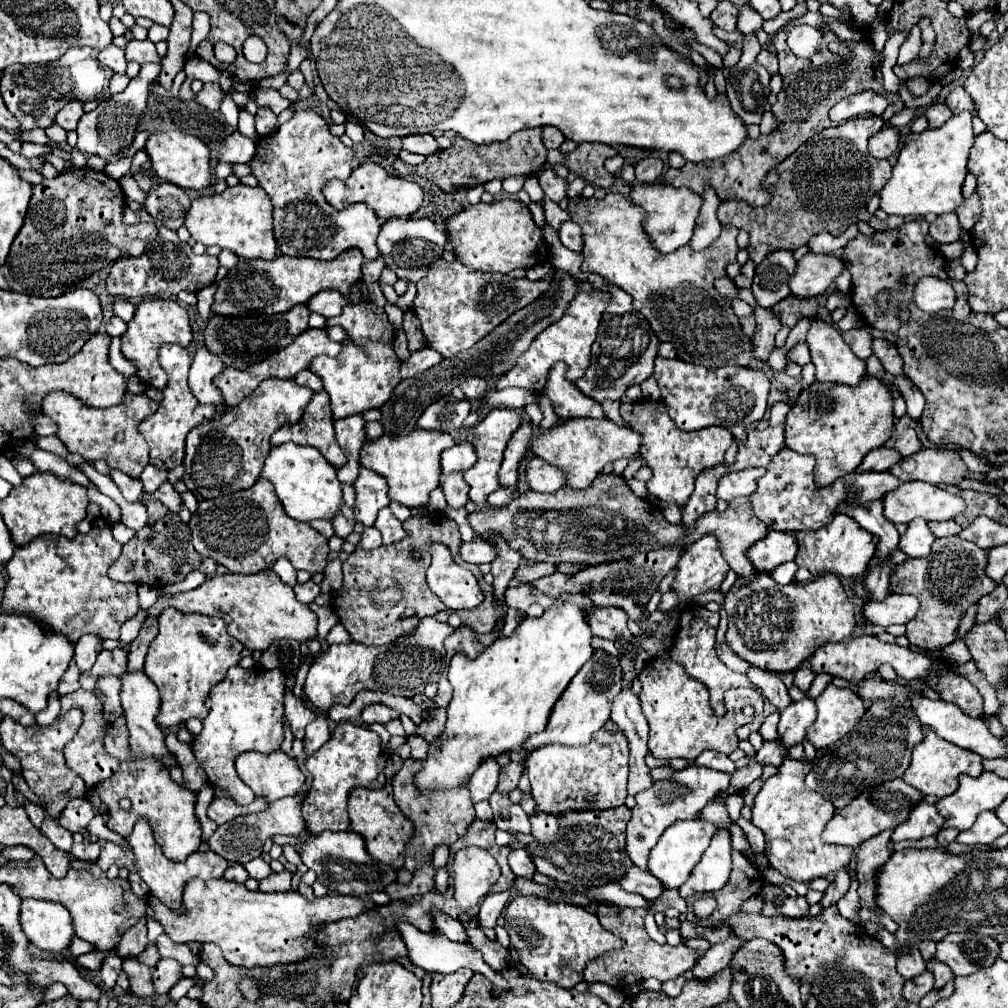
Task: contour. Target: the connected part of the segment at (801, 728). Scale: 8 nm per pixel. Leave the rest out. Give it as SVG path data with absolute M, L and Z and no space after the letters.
M805 697L803 701L791 703L785 711L781 711L781 721L779 721L779 731L777 739L779 743L789 751L793 745L801 743L807 735L807 727L815 721L817 709L815 701Z

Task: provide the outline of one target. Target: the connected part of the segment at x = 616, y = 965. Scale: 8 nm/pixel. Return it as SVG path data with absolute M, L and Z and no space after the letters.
M601 905L601 909L597 909L597 915L599 915L599 921L601 925L611 931L613 935L617 935L619 939L625 941L623 949L619 951L609 951L597 959L593 959L587 967L585 967L585 975L583 975L583 981L585 983L607 983L611 987L621 987L623 985L623 977L625 975L641 975L643 979L649 979L649 977L655 977L659 981L669 981L669 979L675 979L687 971L693 969L693 965L697 963L697 953L693 949L689 949L687 945L677 945L677 947L671 947L671 945L659 945L655 943L647 931L645 931L645 925L643 925L643 917L647 915L645 909L631 909L631 907L623 907L621 909L621 917L617 917L613 913L613 909L609 909L609 905Z

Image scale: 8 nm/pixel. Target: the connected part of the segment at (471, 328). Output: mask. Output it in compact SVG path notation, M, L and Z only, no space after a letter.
M439 259L435 265L431 265L427 277L417 283L413 311L421 321L421 331L427 339L427 345L437 349L443 357L453 357L473 347L517 309L523 309L539 299L549 289L551 281L553 271L539 281L529 281L527 277L517 279L503 273L481 273L467 269L459 261L447 263Z

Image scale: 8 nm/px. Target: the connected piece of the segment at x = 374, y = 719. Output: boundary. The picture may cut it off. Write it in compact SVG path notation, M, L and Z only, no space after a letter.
M369 705L369 707L365 707L363 709L363 713L361 713L361 717L363 717L363 721L365 721L365 725L371 725L371 723L387 723L387 721L391 721L391 719L397 719L399 717L399 711L395 711L395 709L391 709L391 707L387 707L387 705Z

